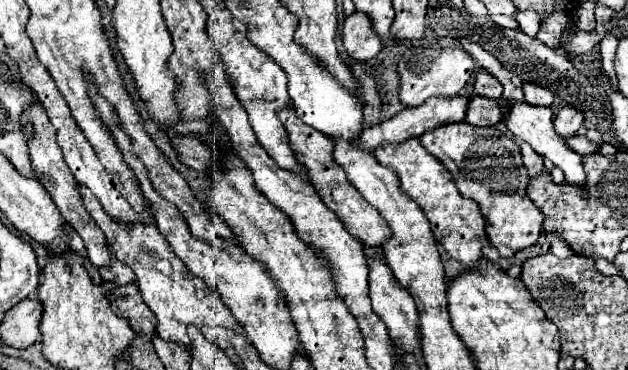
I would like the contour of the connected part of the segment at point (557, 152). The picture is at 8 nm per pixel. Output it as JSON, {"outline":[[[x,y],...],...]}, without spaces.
{"outline":[[[516,103],[510,107],[510,111],[504,113],[504,123],[506,127],[524,143],[528,143],[538,155],[550,159],[556,167],[564,171],[564,181],[570,185],[580,185],[586,187],[586,175],[584,175],[584,165],[582,165],[582,155],[578,155],[574,149],[570,149],[562,137],[556,135],[552,129],[552,109],[550,107],[532,107],[528,103]]]}

